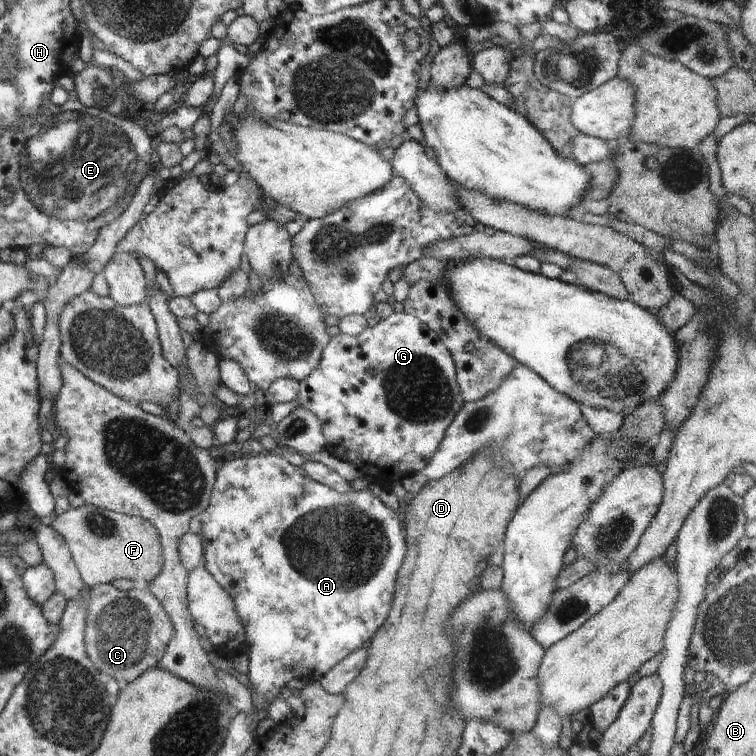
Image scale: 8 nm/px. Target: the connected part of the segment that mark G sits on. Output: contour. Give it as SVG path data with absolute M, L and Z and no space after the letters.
M405 311L394 312L388 318L379 320L375 326L364 328L358 336L350 336L341 332L339 335L330 337L321 354L318 366L310 372L306 379L299 381L298 401L300 406L316 416L320 426L322 426L322 434L326 438L326 442L328 440L328 444L332 446L335 456L339 456L342 460L354 464L370 481L386 487L392 486L396 482L401 482L406 476L420 473L423 468L430 464L432 456L438 452L448 426L450 426L454 416L458 414L464 403L456 378L457 372L454 359L439 337L420 322L416 316Z

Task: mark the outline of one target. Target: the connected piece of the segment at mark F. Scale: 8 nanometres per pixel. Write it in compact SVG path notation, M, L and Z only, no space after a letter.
M85 503L79 508L71 507L54 520L49 520L48 525L64 537L81 579L87 587L108 584L117 578L128 578L137 585L147 585L162 570L163 546L158 530L142 517L104 510Z

